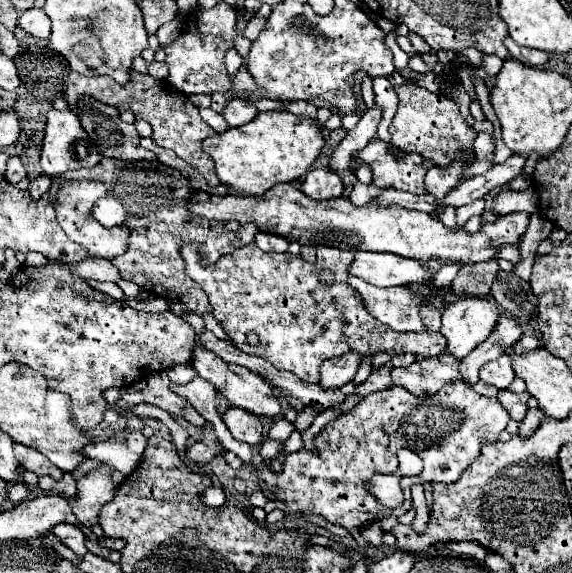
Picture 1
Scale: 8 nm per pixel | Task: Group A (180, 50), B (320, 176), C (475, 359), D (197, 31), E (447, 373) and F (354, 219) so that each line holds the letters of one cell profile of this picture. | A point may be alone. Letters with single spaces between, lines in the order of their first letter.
A D
B
C
E
F

